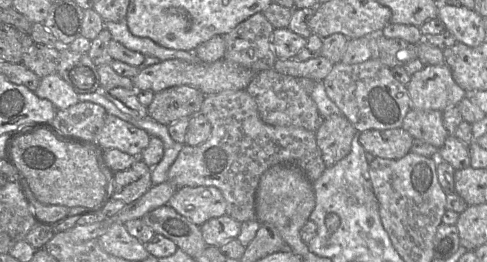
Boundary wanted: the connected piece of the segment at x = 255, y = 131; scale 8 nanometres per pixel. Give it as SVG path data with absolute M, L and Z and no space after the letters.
M246 89L206 95L200 112L209 121L211 134L199 145L183 145L168 171L167 182L176 188L217 187L226 202L225 215L241 223L256 219L256 189L261 175L268 168L276 164L294 165L312 183L326 169L315 132L302 127L266 124L259 116L254 98Z

